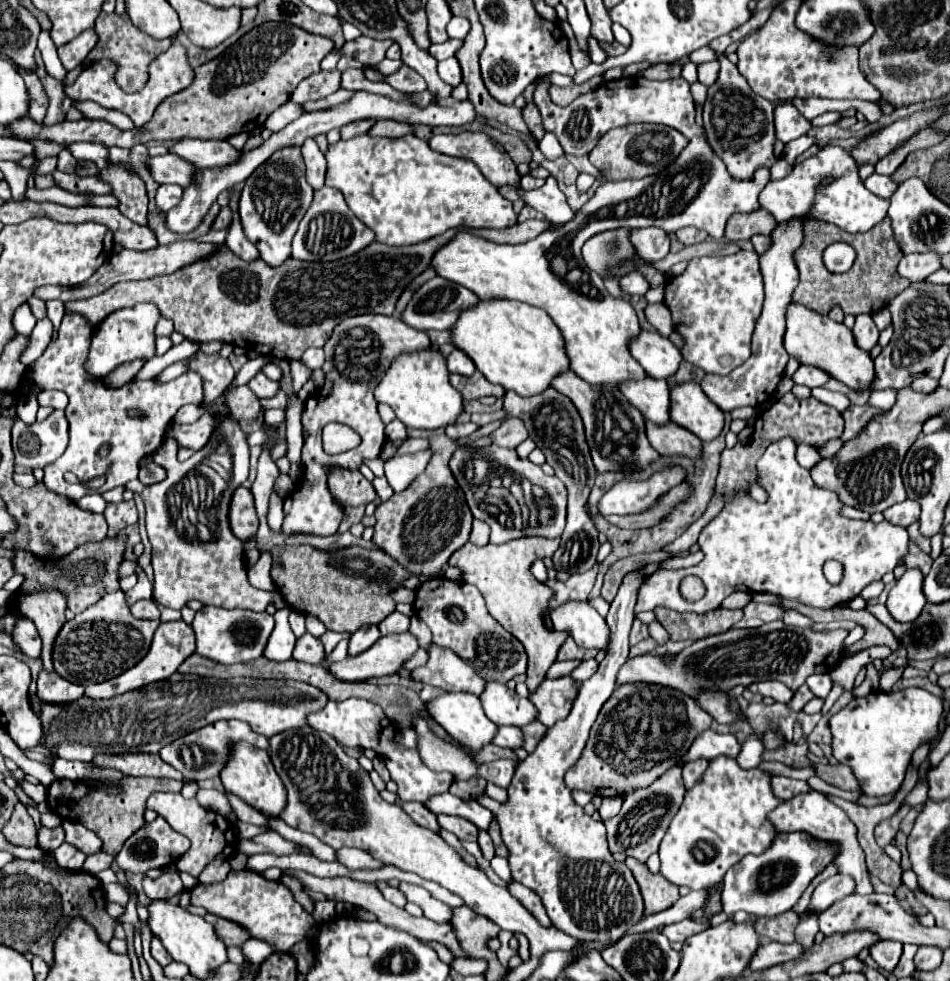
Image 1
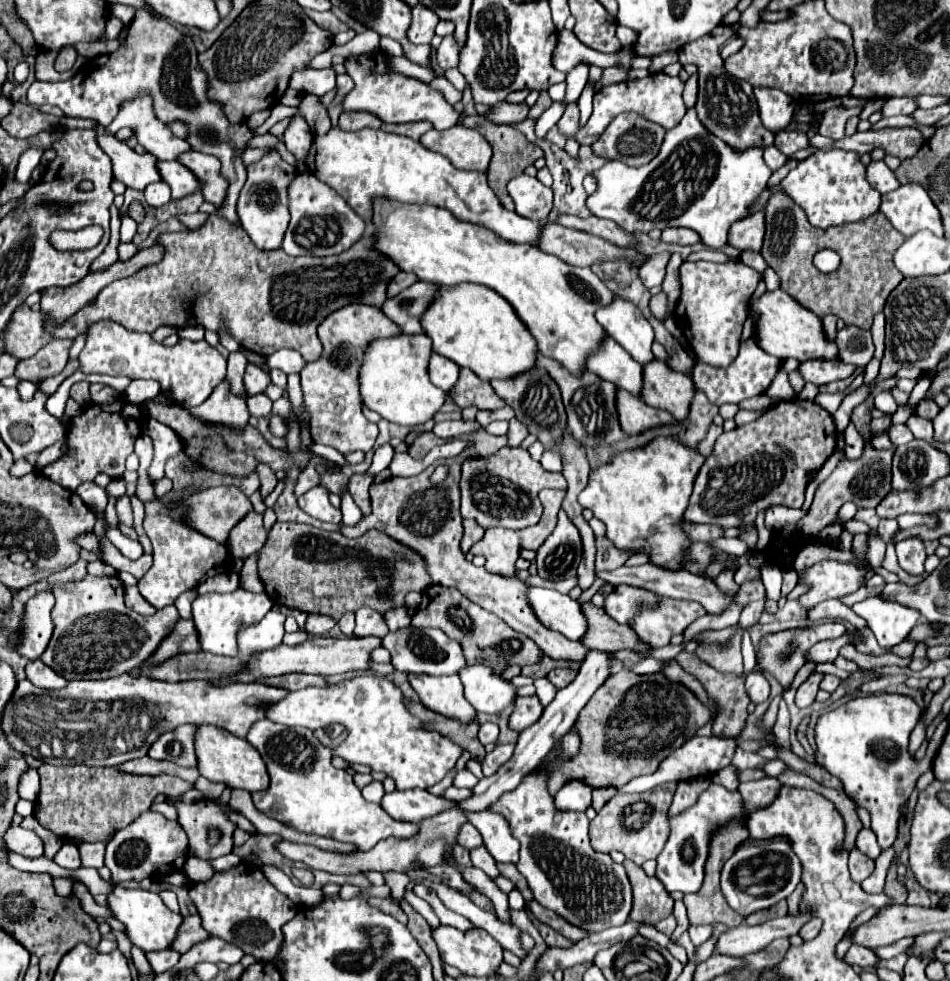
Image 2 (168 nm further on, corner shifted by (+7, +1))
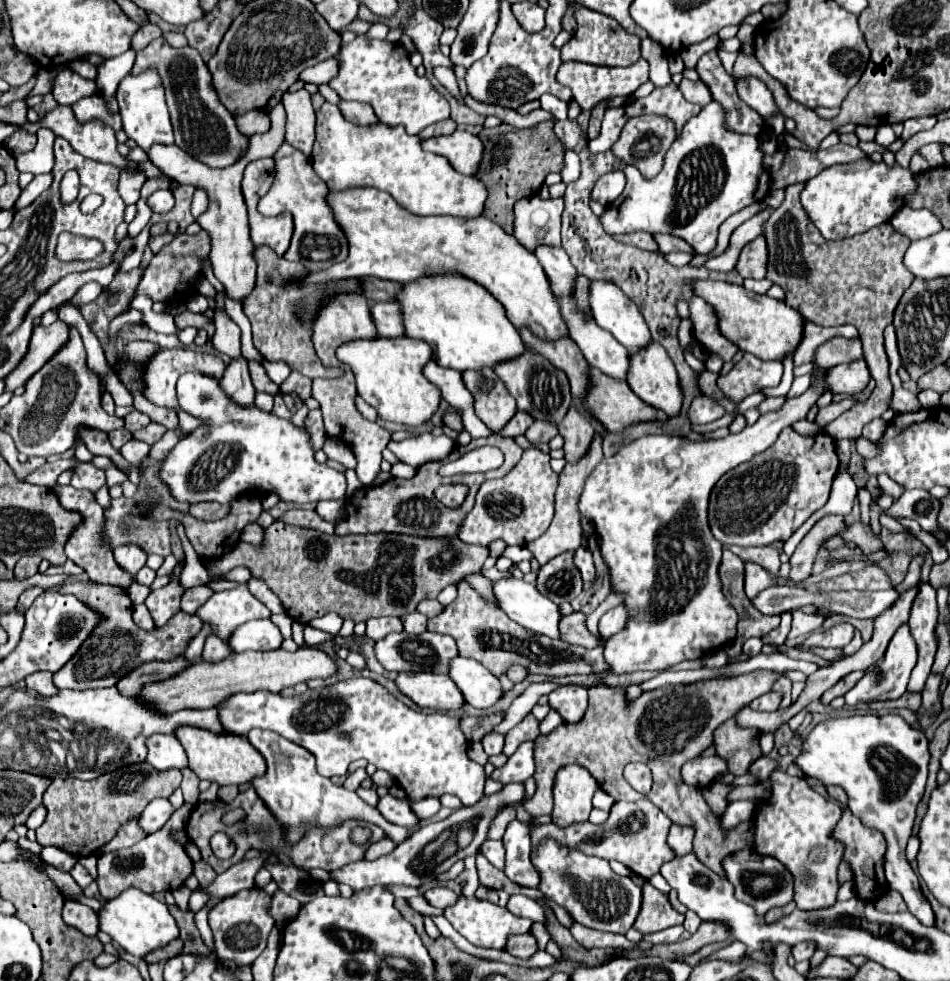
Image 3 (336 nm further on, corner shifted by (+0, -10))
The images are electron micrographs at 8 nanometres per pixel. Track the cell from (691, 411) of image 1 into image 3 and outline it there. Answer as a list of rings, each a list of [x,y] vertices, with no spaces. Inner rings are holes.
[[[658,342],[650,344],[642,352],[632,354],[626,382],[640,400],[658,410],[664,410],[668,416],[678,416],[678,412],[682,410],[682,388],[678,384],[678,372],[674,368],[674,362]]]

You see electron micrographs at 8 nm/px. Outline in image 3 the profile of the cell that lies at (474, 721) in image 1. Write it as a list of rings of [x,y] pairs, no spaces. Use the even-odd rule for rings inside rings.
[[[402,672],[396,678],[402,694],[414,700],[420,708],[450,712],[464,706],[464,696],[450,676],[438,676],[428,672]]]

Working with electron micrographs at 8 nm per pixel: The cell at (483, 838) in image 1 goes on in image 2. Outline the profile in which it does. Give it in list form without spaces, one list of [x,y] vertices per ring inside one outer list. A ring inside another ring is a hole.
[[[479,847],[479,849],[473,849],[471,851],[471,861],[473,861],[473,865],[475,867],[479,867],[479,869],[483,869],[489,877],[499,877],[501,873],[499,873],[499,869],[497,869],[497,863],[495,863],[495,859],[485,851],[485,847]]]

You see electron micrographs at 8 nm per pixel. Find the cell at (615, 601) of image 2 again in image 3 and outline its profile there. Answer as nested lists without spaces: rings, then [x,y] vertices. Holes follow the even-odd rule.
[[[616,606],[612,610],[608,610],[598,624],[598,630],[602,634],[602,638],[610,638],[614,634],[618,634],[622,628],[626,628],[626,608]]]

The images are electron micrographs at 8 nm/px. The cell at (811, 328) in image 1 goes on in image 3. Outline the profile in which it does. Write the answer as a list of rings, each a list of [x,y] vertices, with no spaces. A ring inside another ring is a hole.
[[[712,280],[694,282],[694,292],[714,306],[722,334],[734,340],[734,344],[738,344],[740,350],[750,352],[762,360],[778,360],[778,362],[782,362],[790,352],[798,350],[806,320],[798,310],[790,308],[786,302],[774,300],[766,294],[760,296],[756,292],[748,292],[744,286],[728,282],[712,282]]]

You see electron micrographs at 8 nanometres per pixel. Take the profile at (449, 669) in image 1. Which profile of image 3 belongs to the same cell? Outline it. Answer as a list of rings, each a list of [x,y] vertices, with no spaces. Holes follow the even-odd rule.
[[[406,632],[388,634],[386,638],[376,642],[376,656],[386,670],[392,672],[432,672],[432,674],[448,674],[450,660],[458,656],[458,648],[452,636],[438,632],[424,632],[418,636],[410,636]]]

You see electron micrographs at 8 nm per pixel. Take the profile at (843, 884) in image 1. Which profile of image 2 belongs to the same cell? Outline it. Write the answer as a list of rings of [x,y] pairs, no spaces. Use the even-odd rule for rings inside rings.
[[[799,913],[799,917],[785,915],[755,927],[743,923],[735,929],[727,929],[725,933],[721,933],[715,943],[715,951],[727,957],[745,957],[749,953],[757,953],[775,939],[795,935],[807,919],[811,919],[811,915]]]

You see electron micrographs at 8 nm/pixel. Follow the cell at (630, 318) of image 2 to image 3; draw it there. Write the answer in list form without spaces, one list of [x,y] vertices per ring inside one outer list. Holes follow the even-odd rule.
[[[604,280],[592,282],[592,286],[590,286],[590,306],[592,306],[592,312],[594,312],[596,324],[600,328],[608,330],[630,352],[640,352],[642,348],[652,344],[650,328],[648,328],[644,316],[638,312],[638,306],[616,284],[604,282]]]

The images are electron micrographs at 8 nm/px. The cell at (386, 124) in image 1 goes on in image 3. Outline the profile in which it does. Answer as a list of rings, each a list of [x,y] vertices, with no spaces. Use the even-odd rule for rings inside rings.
[[[444,120],[444,122],[438,122],[438,124],[432,124],[428,126],[426,130],[422,130],[418,134],[420,140],[426,140],[426,138],[434,138],[434,136],[446,136],[446,134],[452,134],[456,130],[456,122],[452,120]]]

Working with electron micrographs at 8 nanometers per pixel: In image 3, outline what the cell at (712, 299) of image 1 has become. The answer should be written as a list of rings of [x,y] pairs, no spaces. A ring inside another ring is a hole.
[[[696,294],[690,298],[690,322],[696,342],[708,354],[716,354],[724,362],[730,362],[734,358],[738,346],[726,336],[722,336],[718,328],[718,316],[714,316],[714,308],[710,308],[710,304],[706,304],[706,300]]]

